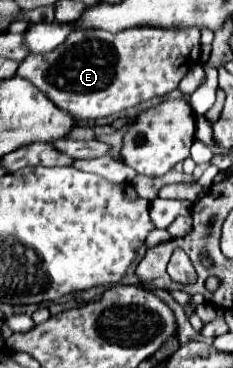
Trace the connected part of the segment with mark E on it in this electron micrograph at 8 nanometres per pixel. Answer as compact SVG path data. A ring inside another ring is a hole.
M136 26L136 28L126 28L126 30L122 30L122 32L116 32L116 34L112 34L112 32L108 32L108 30L92 30L92 28L74 28L68 36L66 36L66 40L60 44L60 46L56 46L52 52L46 52L46 54L30 54L24 62L20 62L20 66L18 66L18 76L22 76L22 78L26 78L26 80L30 80L30 82L34 82L34 86L38 86L56 106L60 106L62 110L68 110L70 114L74 114L76 118L84 118L84 120L96 120L96 118L106 118L106 116L110 116L110 114L116 114L116 112L122 112L122 110L126 110L126 108L132 108L132 106L136 106L136 104L140 104L140 102L146 102L146 100L152 100L152 98L156 98L156 96L166 96L168 92L172 92L172 90L176 90L178 88L178 82L186 76L186 72L194 66L194 46L196 46L196 62L198 62L198 58L200 58L200 30L198 28L186 28L186 30L170 30L170 28L154 28L154 26Z

